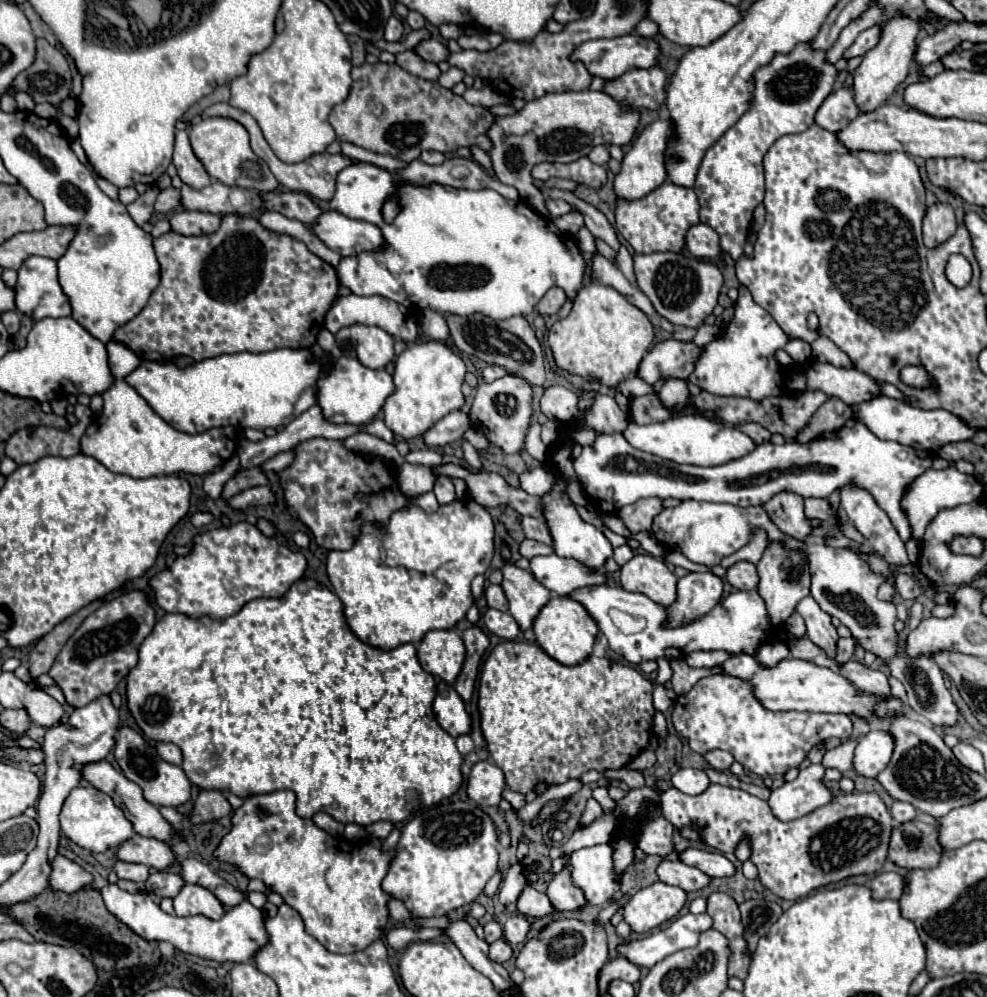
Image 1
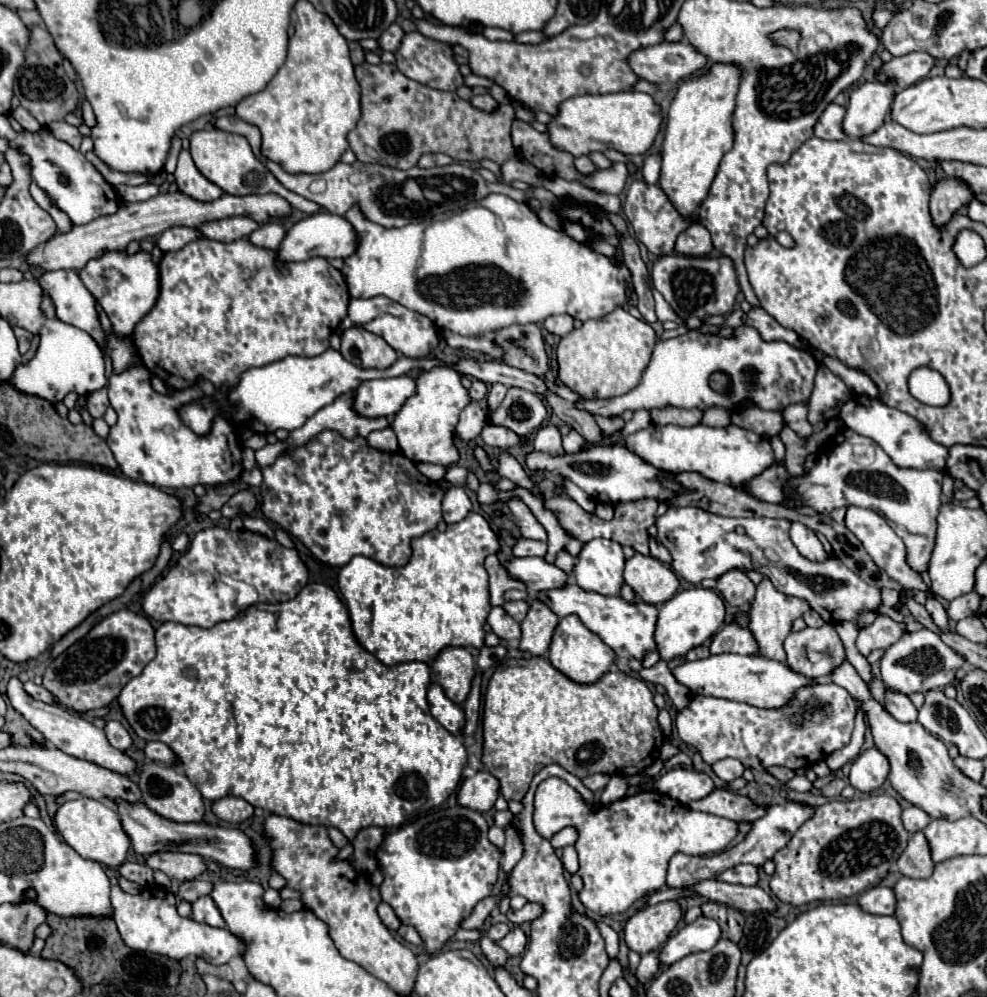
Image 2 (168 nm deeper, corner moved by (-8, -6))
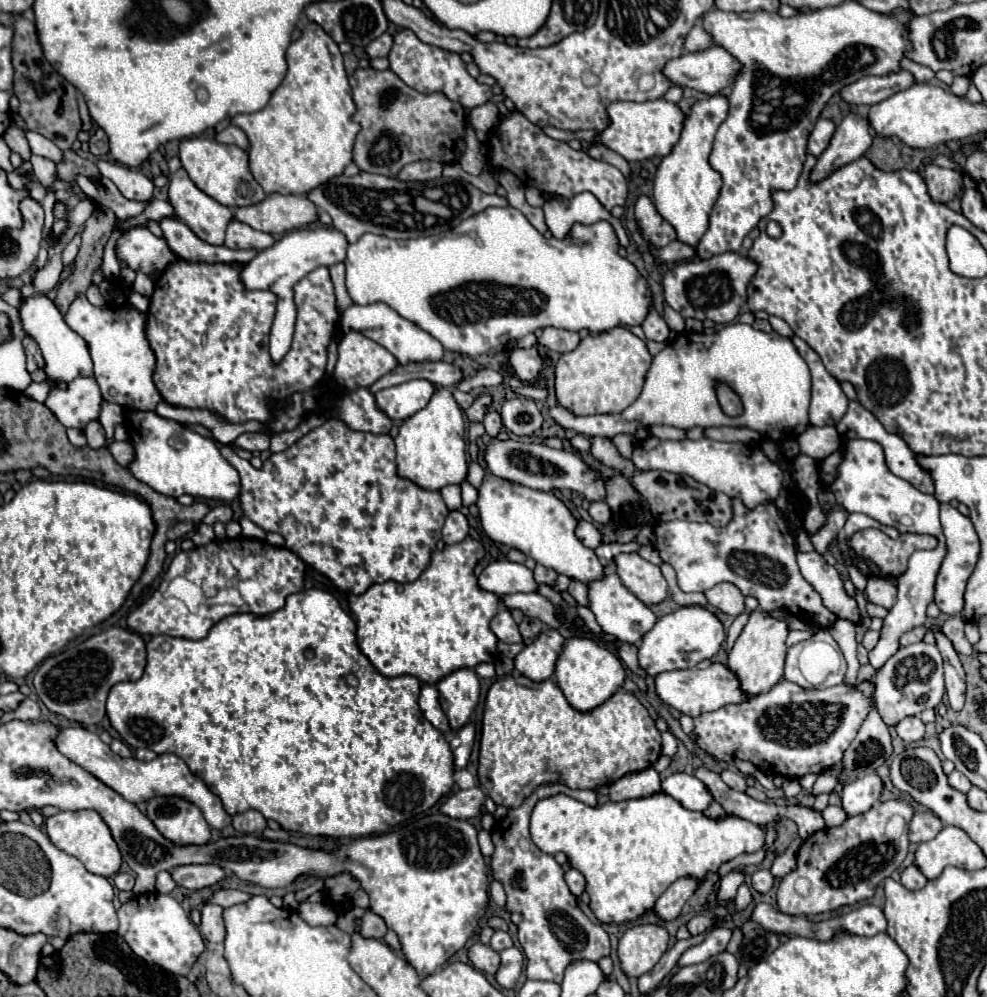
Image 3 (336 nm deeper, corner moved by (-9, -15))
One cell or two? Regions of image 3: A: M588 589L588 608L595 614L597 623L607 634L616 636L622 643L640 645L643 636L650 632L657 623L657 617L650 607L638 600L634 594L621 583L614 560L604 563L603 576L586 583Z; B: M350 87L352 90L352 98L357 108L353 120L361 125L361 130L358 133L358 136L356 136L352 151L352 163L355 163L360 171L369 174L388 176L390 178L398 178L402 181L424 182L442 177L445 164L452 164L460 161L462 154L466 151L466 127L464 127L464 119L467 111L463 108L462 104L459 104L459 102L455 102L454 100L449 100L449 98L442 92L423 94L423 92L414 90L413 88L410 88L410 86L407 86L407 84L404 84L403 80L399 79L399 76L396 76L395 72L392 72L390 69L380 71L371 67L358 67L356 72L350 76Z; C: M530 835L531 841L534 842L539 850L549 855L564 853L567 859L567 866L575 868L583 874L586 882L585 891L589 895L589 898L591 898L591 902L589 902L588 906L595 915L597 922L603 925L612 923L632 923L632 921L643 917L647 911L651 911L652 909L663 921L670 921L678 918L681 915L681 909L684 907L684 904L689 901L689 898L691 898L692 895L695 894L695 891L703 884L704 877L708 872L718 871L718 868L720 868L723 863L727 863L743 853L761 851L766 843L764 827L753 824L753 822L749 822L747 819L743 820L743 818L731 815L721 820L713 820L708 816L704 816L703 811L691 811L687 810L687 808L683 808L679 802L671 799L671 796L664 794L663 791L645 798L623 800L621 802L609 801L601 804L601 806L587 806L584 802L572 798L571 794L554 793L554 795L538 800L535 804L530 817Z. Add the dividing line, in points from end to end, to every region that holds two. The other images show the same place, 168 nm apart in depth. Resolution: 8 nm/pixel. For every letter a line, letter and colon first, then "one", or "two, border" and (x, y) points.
A: one
B: two, border (444, 164), (432, 159), (419, 159), (409, 163), (396, 177)
C: two, border (703, 878), (682, 875), (656, 900), (653, 909)

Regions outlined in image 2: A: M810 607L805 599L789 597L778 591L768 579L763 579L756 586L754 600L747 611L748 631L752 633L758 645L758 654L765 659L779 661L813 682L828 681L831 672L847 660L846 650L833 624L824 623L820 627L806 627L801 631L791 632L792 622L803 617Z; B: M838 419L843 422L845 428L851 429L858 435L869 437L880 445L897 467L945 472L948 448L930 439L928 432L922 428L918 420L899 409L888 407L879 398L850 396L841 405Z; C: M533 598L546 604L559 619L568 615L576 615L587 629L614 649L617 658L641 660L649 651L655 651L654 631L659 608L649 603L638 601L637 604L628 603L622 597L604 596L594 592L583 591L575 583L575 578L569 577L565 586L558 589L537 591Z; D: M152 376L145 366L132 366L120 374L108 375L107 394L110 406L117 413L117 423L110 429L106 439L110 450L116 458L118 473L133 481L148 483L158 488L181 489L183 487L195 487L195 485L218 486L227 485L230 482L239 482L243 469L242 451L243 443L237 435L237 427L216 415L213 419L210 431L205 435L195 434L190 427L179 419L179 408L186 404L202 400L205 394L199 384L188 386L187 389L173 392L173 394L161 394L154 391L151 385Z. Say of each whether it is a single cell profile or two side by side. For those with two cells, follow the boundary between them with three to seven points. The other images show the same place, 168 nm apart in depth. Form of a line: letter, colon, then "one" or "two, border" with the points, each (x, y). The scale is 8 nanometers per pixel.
A: two, border (790, 631), (782, 643), (786, 657), (785, 662)
B: one
C: one
D: one

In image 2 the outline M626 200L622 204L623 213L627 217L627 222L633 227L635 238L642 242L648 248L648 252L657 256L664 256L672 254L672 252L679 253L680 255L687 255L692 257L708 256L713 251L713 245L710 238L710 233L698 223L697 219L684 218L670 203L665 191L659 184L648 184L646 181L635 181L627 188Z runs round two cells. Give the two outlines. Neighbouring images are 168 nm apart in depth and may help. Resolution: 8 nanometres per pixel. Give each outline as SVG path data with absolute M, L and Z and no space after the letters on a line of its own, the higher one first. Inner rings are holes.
M635 181L627 188L626 200L622 204L623 213L627 222L633 227L635 238L648 248L648 252L657 256L664 256L675 252L675 242L682 233L690 226L692 219L684 218L670 203L665 191L659 184L648 184L646 181Z
M692 219L690 226L678 235L675 242L675 252L680 255L692 257L708 256L713 249L710 233L698 223L697 219Z

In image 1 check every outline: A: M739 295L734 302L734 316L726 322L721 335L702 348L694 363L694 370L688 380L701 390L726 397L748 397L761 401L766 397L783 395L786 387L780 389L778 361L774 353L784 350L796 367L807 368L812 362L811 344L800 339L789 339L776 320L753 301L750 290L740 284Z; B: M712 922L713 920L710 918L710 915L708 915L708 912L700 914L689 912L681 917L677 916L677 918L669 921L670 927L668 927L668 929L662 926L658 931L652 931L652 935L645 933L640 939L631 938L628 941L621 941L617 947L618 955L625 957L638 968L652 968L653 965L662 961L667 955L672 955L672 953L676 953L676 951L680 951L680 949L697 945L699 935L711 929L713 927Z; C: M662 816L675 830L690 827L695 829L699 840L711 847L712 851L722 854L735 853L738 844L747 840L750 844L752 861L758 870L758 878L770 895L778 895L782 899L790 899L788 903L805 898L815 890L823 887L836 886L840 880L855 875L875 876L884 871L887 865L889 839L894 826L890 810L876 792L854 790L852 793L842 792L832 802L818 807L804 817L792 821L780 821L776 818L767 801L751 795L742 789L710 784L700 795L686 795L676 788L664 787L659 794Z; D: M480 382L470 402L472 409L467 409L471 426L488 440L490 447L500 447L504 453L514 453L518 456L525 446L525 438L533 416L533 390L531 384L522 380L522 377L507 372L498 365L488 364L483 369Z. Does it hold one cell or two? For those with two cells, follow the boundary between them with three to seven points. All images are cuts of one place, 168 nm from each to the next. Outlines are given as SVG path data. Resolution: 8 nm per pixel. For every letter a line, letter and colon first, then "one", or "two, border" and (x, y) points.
A: one
B: one
C: one
D: two, border (507, 374), (490, 382), (480, 381)

